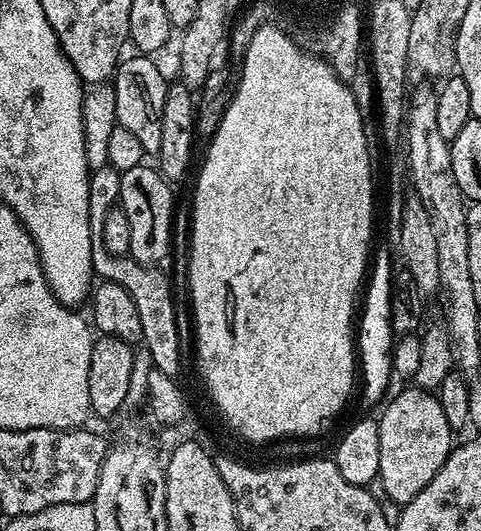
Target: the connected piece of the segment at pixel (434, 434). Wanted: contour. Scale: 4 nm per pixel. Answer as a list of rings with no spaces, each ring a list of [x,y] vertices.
[[[420,388],[405,390],[397,394],[393,399],[390,397],[384,403],[381,418],[377,422],[379,428],[379,486],[385,489],[385,494],[396,504],[410,502],[439,472],[439,468],[449,458],[449,452],[455,445],[455,432],[451,424],[447,424],[447,416],[443,412],[443,404],[439,404],[436,393]]]

